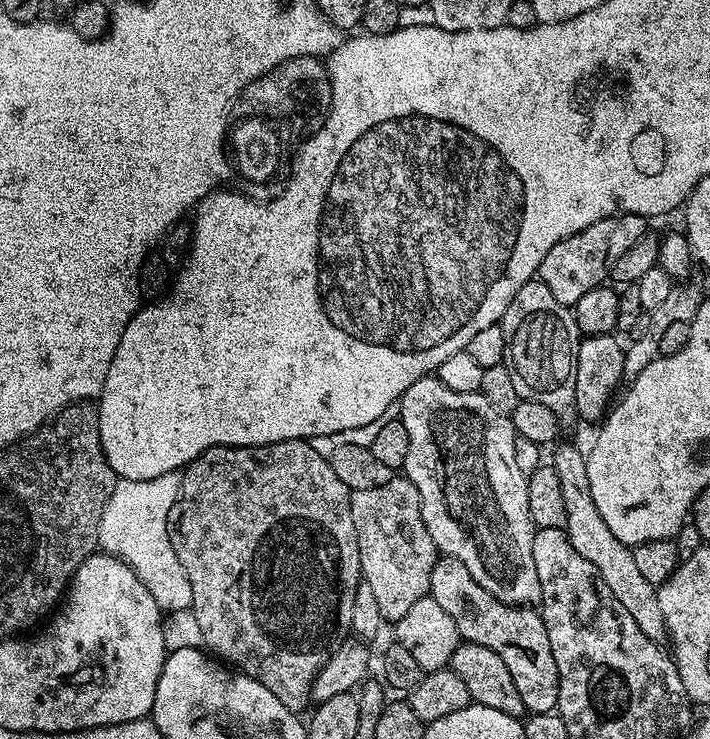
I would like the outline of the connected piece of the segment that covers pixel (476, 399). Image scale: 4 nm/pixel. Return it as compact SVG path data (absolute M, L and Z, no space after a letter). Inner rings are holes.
M435 375L423 376L400 395L398 419L410 434L410 450L402 472L420 495L422 522L445 556L458 558L466 570L494 598L507 604L536 606L540 602L538 570L534 567L534 534L536 525L530 518L530 494L528 477L518 470L514 459L516 431L511 419L504 416L482 393L461 394L442 386Z

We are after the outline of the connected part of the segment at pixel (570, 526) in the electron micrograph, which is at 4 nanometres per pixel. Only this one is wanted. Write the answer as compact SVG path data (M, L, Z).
M564 444L556 453L550 457L553 470L558 474L558 482L562 486L562 502L566 502L566 522L564 531L570 538L570 546L586 558L586 562L591 562L602 582L610 586L610 594L630 610L630 618L642 626L642 634L646 638L660 642L668 635L666 622L662 618L662 610L658 607L656 597L657 585L646 582L642 578L641 571L634 563L632 548L629 545L618 542L614 534L610 534L610 528L606 522L602 522L602 514L598 514L598 506L594 506L594 498L590 498L590 474L586 474L586 466L590 463L587 455L583 451L579 452L572 444Z

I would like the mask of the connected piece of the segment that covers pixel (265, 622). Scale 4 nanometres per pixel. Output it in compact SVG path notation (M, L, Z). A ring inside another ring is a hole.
M283 440L273 444L255 444L253 448L214 446L206 450L183 469L180 477L180 496L168 515L168 533L174 546L174 554L178 554L178 562L182 562L182 570L186 570L186 578L190 578L191 610L197 618L199 629L202 630L203 647L225 665L262 682L262 686L266 686L266 690L270 690L270 694L274 694L274 698L278 698L278 702L282 702L286 710L297 714L303 713L304 707L309 707L312 699L311 686L317 674L346 639L344 630L346 632L346 625L349 623L352 596L357 584L362 580L358 530L354 530L351 501L352 492L346 482L340 481L338 474L334 474L331 459L318 454L308 440ZM340 556L348 556L348 564L343 564Z

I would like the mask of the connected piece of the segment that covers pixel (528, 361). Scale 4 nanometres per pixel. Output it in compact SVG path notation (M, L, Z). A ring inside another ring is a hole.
M538 278L530 279L510 302L504 319L508 343L507 359L513 371L514 390L521 400L539 402L567 422L573 419L576 406L576 351L582 339L573 309L558 302Z

